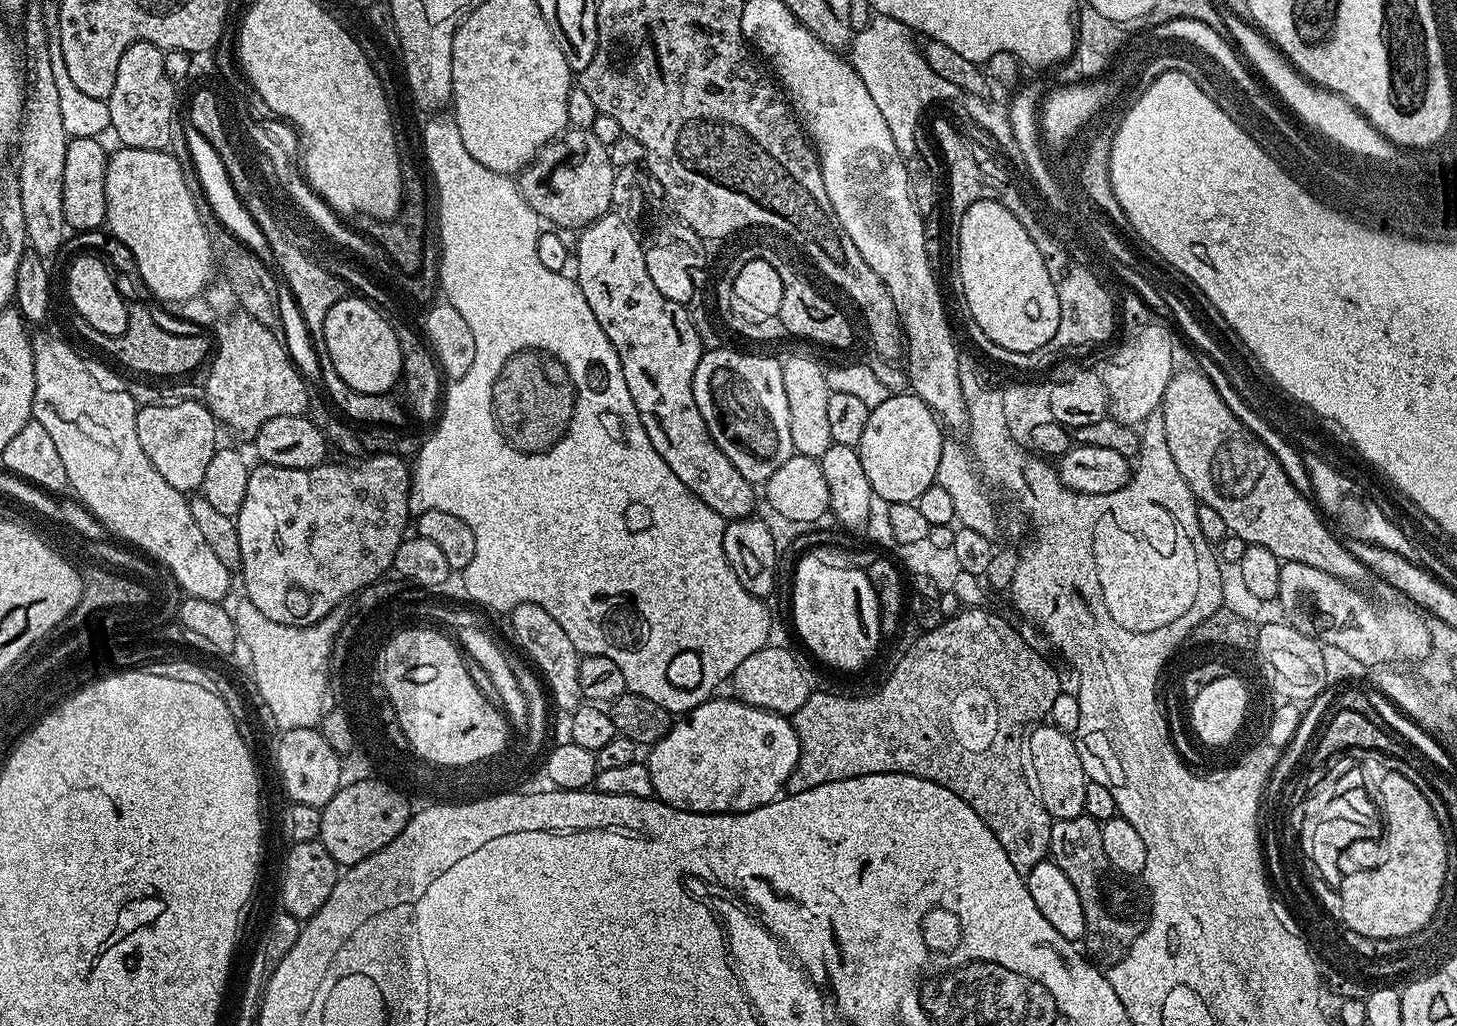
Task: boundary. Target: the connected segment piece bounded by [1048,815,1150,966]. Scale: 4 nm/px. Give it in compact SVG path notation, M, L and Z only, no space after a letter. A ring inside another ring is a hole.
M1079 816L1073 820L1058 820L1050 830L1050 859L1056 863L1074 882L1074 890L1078 890L1078 898L1082 898L1082 914L1086 918L1086 930L1082 948L1097 966L1117 964L1130 950L1130 946L1138 939L1148 924L1150 897L1143 887L1136 892L1130 890L1133 883L1126 878L1128 890L1116 886L1114 882L1106 882L1110 875L1105 861L1102 859L1101 821L1089 816Z

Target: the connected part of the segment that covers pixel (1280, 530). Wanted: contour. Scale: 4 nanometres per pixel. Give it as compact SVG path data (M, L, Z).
M1177 369L1167 383L1160 414L1164 420L1167 446L1178 470L1197 501L1218 511L1231 535L1242 538L1247 545L1262 545L1283 563L1294 561L1314 566L1314 570L1322 570L1352 588L1364 590L1368 583L1373 583L1372 571L1362 566L1362 562L1350 554L1348 547L1336 541L1337 533L1326 523L1317 505L1292 485L1272 451L1228 408L1213 379L1196 370Z

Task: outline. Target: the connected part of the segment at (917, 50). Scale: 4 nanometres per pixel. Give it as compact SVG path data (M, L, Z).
M873 15L850 43L852 69L862 78L866 90L870 90L870 98L874 98L882 118L886 118L886 126L890 126L894 146L898 146L900 155L905 158L917 155L916 127L924 107L935 100L952 100L961 95L958 86L946 82L946 78L938 78L938 74L930 70L921 45L916 45L915 39L917 37L902 22L889 16Z

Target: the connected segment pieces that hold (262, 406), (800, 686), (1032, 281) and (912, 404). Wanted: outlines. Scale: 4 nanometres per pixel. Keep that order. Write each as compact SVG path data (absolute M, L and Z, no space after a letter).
M236 314L231 317L228 324L228 340L220 344L220 349L215 349L211 357L212 369L208 372L208 381L203 381L204 395L208 409L221 425L233 428L236 432L255 434L263 424L270 422L270 418L279 416L303 416L309 411L308 388L300 377L298 369L292 365L288 352L284 349L282 341L276 337L277 333L271 328L262 326L252 316Z
M766 646L750 654L750 657L738 666L735 674L730 678L737 699L755 708L766 709L768 712L795 715L803 702L806 702L806 698L814 691L814 684L812 684L814 676L809 664L800 663L792 651L793 649L789 647Z
M983 200L974 202L964 211L958 221L956 232L956 268L960 271L960 288L964 291L964 304L977 324L979 335L998 342L1011 352L1033 352L1046 346L1052 328L1056 328L1056 296L1052 296L1052 284L1044 276L1044 264L1036 256L1036 248L1028 244L1028 236L1020 232L1020 224L996 208L996 204L986 204Z
M889 394L882 406L869 411L858 451L862 458L862 470L866 470L866 478L870 478L872 495L877 501L884 500L885 505L914 504L931 484L936 483L938 462L946 443L946 437L940 431L942 425L936 419L935 412L931 412L926 402L922 402L914 394Z

